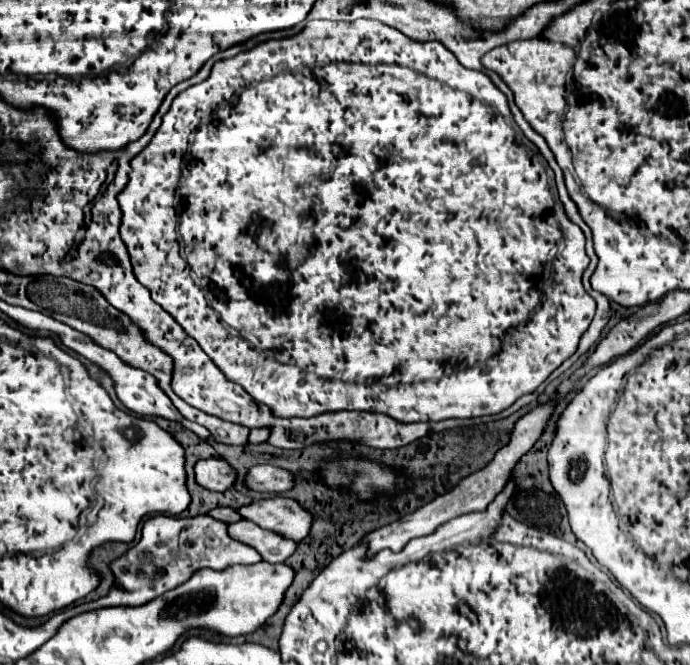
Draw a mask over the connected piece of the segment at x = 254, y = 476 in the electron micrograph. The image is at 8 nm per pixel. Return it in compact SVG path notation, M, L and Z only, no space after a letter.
M252 466L246 476L246 486L256 492L282 494L290 490L290 484L292 484L290 472L274 466Z

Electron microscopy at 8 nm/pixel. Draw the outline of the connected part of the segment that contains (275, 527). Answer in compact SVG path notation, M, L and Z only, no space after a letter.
M270 496L236 508L236 512L244 520L250 520L264 530L276 532L294 542L304 540L306 532L310 532L310 514L292 498Z

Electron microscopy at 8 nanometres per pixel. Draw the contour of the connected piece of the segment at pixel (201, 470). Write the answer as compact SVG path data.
M204 458L194 464L196 482L208 490L224 492L236 482L236 472L220 458Z

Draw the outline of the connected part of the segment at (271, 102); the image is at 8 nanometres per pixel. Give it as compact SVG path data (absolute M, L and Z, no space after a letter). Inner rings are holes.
M312 20L306 24L306 28L302 32L298 32L294 36L270 38L270 40L258 42L258 46L254 46L246 52L236 54L234 58L218 60L212 66L208 80L204 80L196 86L190 86L188 90L184 90L182 94L178 94L174 98L170 110L166 112L166 116L162 120L162 126L158 128L158 132L154 134L150 144L132 160L130 166L132 166L130 182L118 194L118 202L122 208L120 234L122 234L124 244L128 246L130 260L132 260L138 282L144 284L150 290L152 300L158 302L202 346L202 350L226 374L228 380L240 384L254 400L274 408L274 414L282 416L282 418L290 418L290 416L310 418L310 416L318 416L318 414L330 412L330 410L384 412L398 422L428 422L428 420L438 422L438 420L446 420L446 418L476 418L476 416L486 416L486 414L498 414L498 412L506 410L508 406L512 406L520 396L534 392L566 358L570 358L576 352L578 340L590 326L590 320L596 312L594 298L590 294L586 294L582 285L582 275L590 262L585 251L585 236L580 227L566 216L557 196L553 171L547 168L544 172L538 156L528 146L524 146L524 136L518 132L518 128L512 122L506 96L492 84L492 80L486 74L462 68L462 64L458 64L458 60L454 60L454 54L450 54L442 42L418 42L386 24L378 24L372 20L356 20L350 24ZM546 174L551 177L549 183L554 198L550 194ZM562 233L563 246L558 252L558 240L562 238Z

